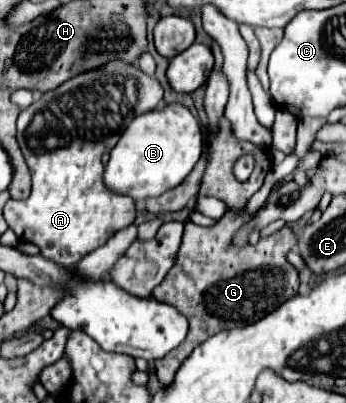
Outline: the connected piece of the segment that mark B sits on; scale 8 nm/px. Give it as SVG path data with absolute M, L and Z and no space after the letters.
M168 104L162 110L152 110L136 116L132 124L122 132L118 144L110 152L110 160L104 172L108 188L120 194L128 194L134 200L160 196L170 188L176 188L194 168L202 154L202 128L192 112L182 104Z

